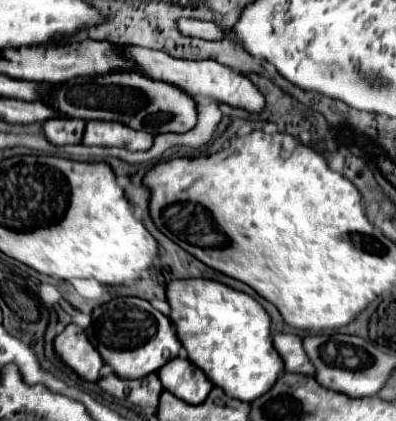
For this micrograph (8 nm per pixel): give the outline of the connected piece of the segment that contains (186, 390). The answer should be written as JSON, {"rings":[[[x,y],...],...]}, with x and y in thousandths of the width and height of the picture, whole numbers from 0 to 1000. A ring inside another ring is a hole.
{"rings":[[[475,850],[429,855],[414,874],[404,874],[399,893],[424,931],[475,960],[510,960],[525,945],[525,931],[540,922],[515,884]]]}

